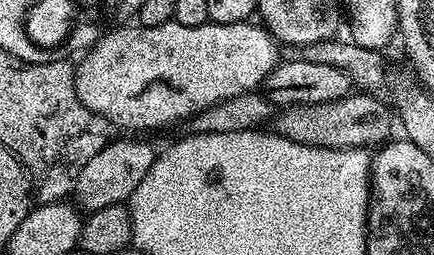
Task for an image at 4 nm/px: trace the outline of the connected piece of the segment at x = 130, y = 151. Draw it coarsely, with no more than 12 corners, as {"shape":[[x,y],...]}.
{"shape":[[107,140],[72,197],[83,214],[129,202],[152,167],[146,141]]}

